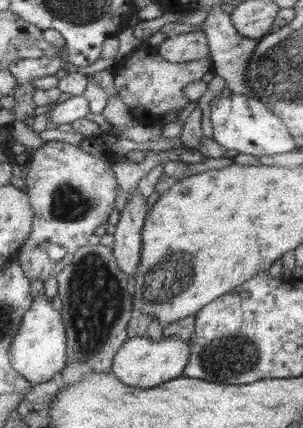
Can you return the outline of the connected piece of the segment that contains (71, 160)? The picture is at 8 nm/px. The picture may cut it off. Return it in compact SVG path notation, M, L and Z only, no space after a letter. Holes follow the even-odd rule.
M47 141L44 143L41 147L38 149L34 149L32 151L29 151L29 161L28 161L28 167L29 170L27 170L27 176L26 176L26 183L29 188L28 195L30 198L30 203L34 212L34 215L36 216L33 219L32 222L32 229L29 236L29 239L26 240L26 242L20 247L19 250L19 267L23 269L23 273L27 275L27 278L30 279L30 281L47 281L47 279L57 276L71 263L72 256L75 255L75 252L81 248L81 246L85 246L85 244L88 244L88 239L91 235L95 233L95 229L97 226L101 226L101 224L105 225L108 222L109 214L113 212L113 209L115 209L115 196L117 196L117 192L115 191L115 188L117 188L118 180L116 179L116 174L111 170L111 165L113 160L117 158L117 155L115 155L113 152L109 150L109 148L104 148L103 150L104 156L107 161L103 161L89 153L85 153L83 149L79 145L73 145L70 143L67 143L65 141ZM51 244L58 244L59 246L63 246L66 248L67 253L63 259L59 262L53 262L51 259L49 259L49 256L47 254L49 246Z

